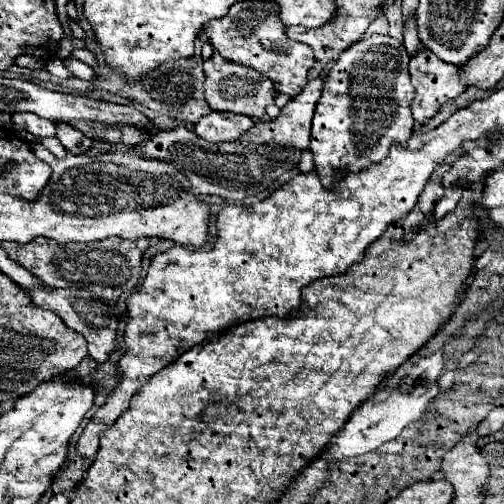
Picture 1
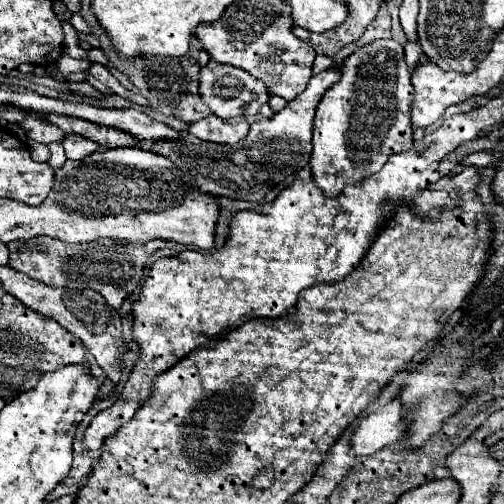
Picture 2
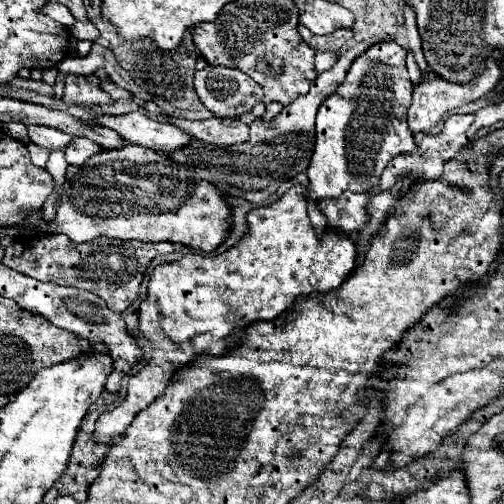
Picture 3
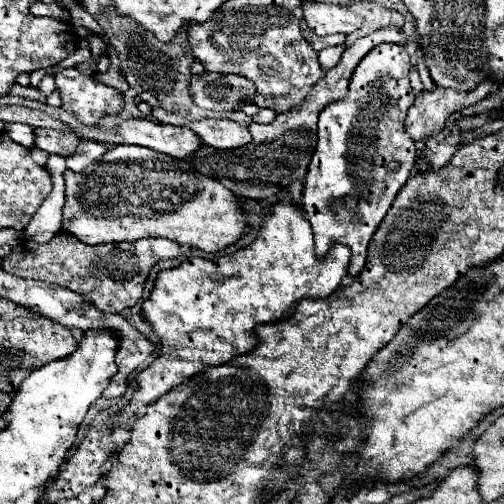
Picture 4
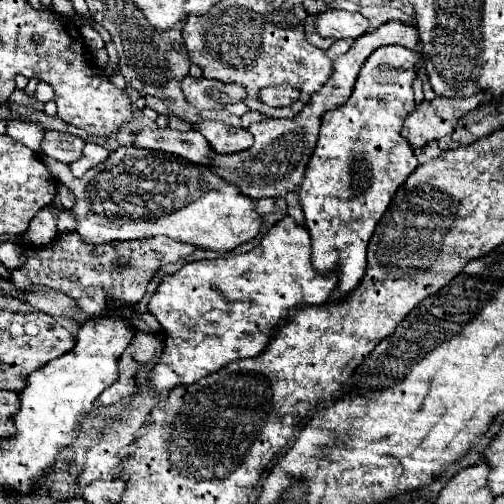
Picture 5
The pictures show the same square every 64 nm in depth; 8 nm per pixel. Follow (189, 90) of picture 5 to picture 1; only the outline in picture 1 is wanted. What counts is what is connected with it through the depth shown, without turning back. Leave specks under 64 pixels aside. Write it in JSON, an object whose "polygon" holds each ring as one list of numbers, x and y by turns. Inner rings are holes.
{"polygon":[[216,52,212,54,210,60,204,62,204,98,208,100,208,106,216,112,232,112,232,114,246,114,246,116,256,116,262,118,266,114,266,106,274,102,276,98,276,88,272,82,264,76,260,76,256,70,232,64,218,56]]}

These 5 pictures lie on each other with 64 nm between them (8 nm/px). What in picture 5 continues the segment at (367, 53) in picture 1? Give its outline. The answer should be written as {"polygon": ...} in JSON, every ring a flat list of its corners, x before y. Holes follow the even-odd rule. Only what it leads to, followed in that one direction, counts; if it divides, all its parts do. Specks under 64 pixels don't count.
{"polygon":[[404,46,378,48,364,62,350,100,336,110,326,112,322,118,320,138,318,138,316,150,306,166,306,174,304,174,304,180,298,190,298,200,300,200,306,228,308,228,310,240,312,240,312,258,310,258,312,266,320,274,338,270,338,284,336,284,338,298,346,298,360,284,360,280,366,272,368,240,370,240,378,220,386,212,394,192,406,182,406,178,418,166,416,156,414,156,410,144,400,136,400,130,402,130,406,116,416,106,412,82,418,76,420,68,422,68,422,62,414,50,408,50]]}

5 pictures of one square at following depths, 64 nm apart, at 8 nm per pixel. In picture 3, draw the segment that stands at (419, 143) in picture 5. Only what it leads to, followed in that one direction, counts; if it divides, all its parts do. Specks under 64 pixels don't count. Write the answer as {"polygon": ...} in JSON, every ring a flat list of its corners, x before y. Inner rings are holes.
{"polygon":[[496,50,494,56,488,60,486,64,486,70,482,72,482,76,478,76,474,82,470,84,450,84,446,80,442,80,440,76,436,76,434,72,428,72,428,76,422,80,420,86,414,88,414,102,412,106,408,108,408,128,412,134,418,134,418,132,424,132,428,134,440,120,446,112,462,106,462,104,468,104,468,102,474,102,474,100,480,100,484,94,488,94,500,80,502,76,502,54]]}

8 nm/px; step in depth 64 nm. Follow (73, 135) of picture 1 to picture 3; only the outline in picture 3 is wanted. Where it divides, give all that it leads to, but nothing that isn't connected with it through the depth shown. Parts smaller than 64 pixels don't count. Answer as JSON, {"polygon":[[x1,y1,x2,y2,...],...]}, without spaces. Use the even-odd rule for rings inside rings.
{"polygon":[[74,138,74,142,66,148,66,162,72,166,82,166,88,162,90,156,102,152,100,144,88,140,88,138]]}

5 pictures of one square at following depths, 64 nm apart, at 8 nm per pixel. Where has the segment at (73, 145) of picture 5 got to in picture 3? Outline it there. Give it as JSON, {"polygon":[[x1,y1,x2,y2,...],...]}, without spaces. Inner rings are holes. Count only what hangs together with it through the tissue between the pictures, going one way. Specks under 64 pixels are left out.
{"polygon":[[28,126,28,134,34,144,48,148,48,150,64,150,74,140,74,136,68,136,56,128,48,128,48,126]]}

